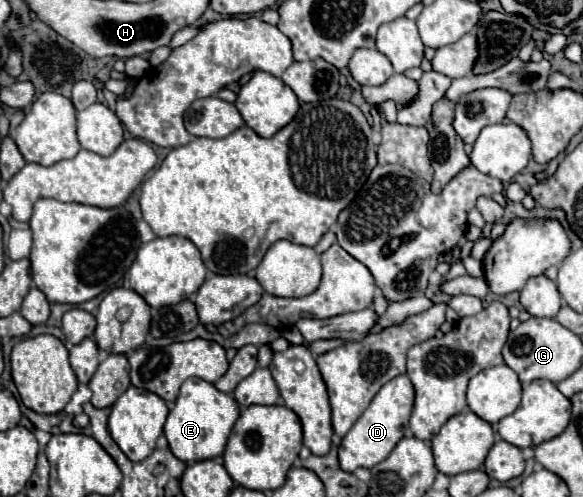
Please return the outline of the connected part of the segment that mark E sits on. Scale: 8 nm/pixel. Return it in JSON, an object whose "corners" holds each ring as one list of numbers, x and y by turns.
{"corners":[[189,377,179,391,175,407,169,411,165,421,165,437,169,441,169,449,181,461,205,461,211,457,221,457,229,439,229,433,239,417,237,401,215,389,215,385,199,379]]}

